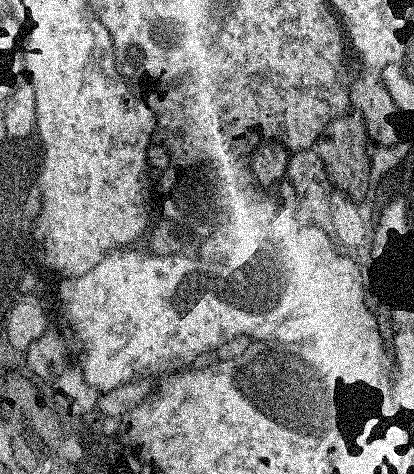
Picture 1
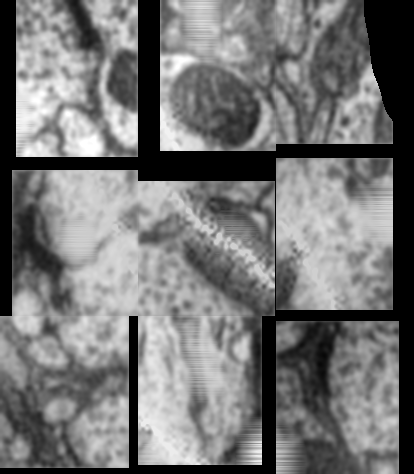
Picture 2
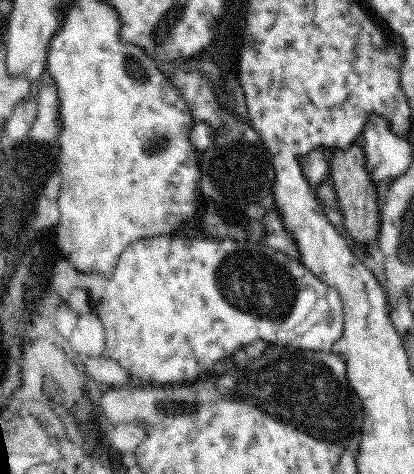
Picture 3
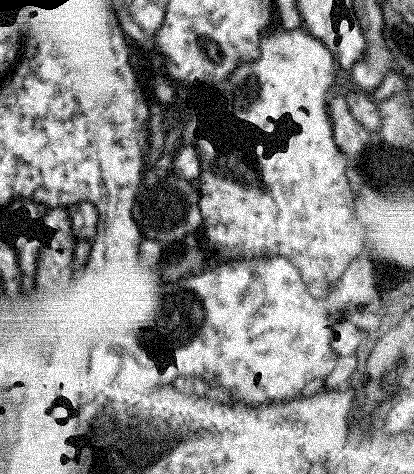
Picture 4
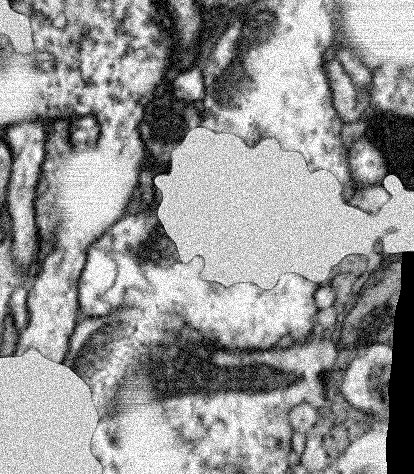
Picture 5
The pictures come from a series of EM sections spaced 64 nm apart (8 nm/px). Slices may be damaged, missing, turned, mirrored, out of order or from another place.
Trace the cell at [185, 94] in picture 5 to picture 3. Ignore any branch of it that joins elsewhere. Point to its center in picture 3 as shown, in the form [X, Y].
[202, 136]

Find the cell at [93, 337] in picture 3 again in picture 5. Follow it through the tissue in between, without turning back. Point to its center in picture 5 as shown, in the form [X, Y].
[324, 298]

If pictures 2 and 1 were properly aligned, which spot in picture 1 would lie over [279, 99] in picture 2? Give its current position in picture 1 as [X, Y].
[342, 255]

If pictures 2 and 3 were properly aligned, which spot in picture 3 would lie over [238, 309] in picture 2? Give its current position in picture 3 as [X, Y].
[306, 440]

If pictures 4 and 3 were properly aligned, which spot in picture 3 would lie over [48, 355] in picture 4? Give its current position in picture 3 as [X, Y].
[379, 291]

